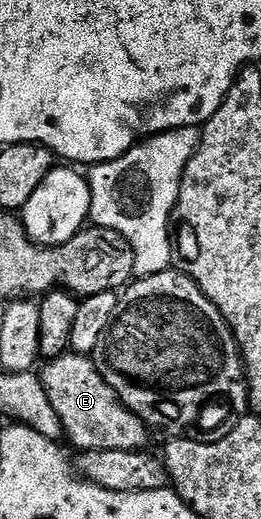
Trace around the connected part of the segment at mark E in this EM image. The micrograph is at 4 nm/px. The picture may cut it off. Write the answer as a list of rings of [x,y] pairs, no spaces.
[[[68,352],[50,359],[46,365],[41,370],[43,387],[61,420],[66,441],[71,441],[76,451],[141,450],[148,445],[149,428],[120,400],[117,392],[105,384],[90,357]]]

